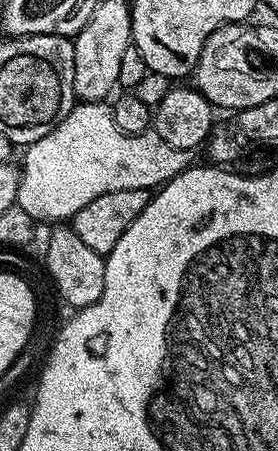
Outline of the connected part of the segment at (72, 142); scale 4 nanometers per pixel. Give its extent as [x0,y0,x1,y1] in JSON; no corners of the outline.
[16,101,194,223]

